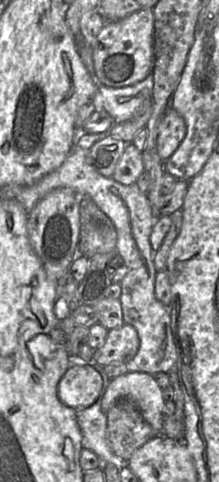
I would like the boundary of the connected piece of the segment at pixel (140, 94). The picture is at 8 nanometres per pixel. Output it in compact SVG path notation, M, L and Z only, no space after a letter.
M152 73L134 85L121 88L107 87L98 82L100 106L115 123L127 121L135 115L145 99L152 97L153 86Z

